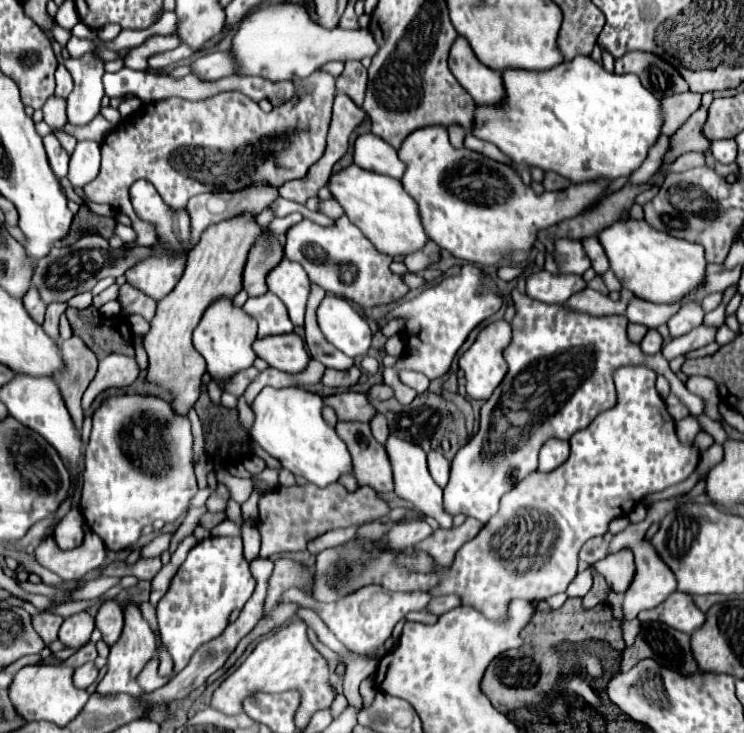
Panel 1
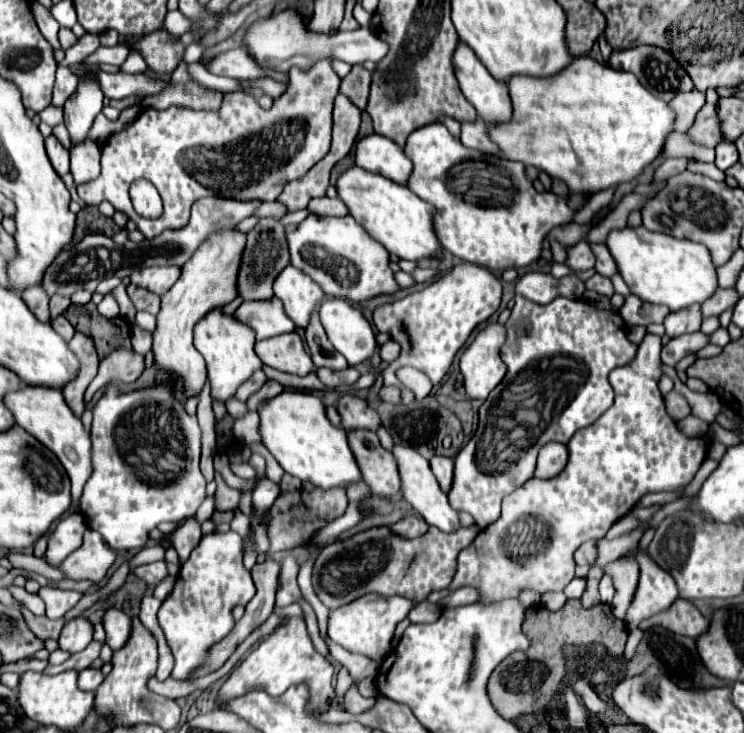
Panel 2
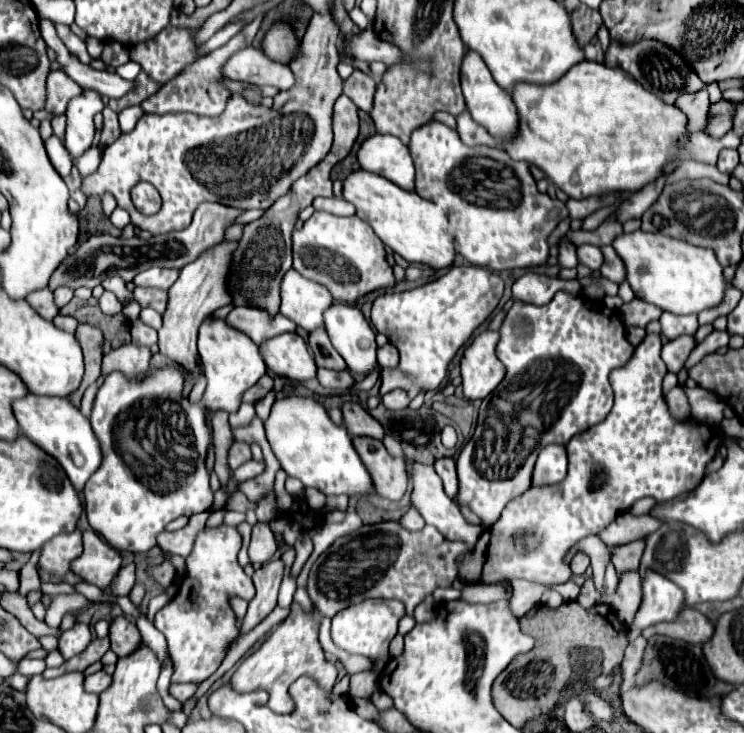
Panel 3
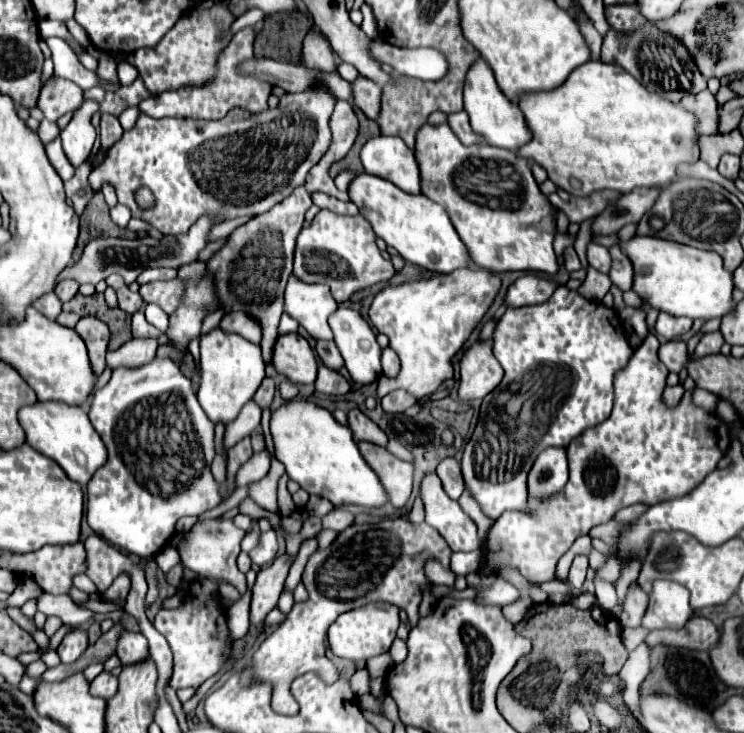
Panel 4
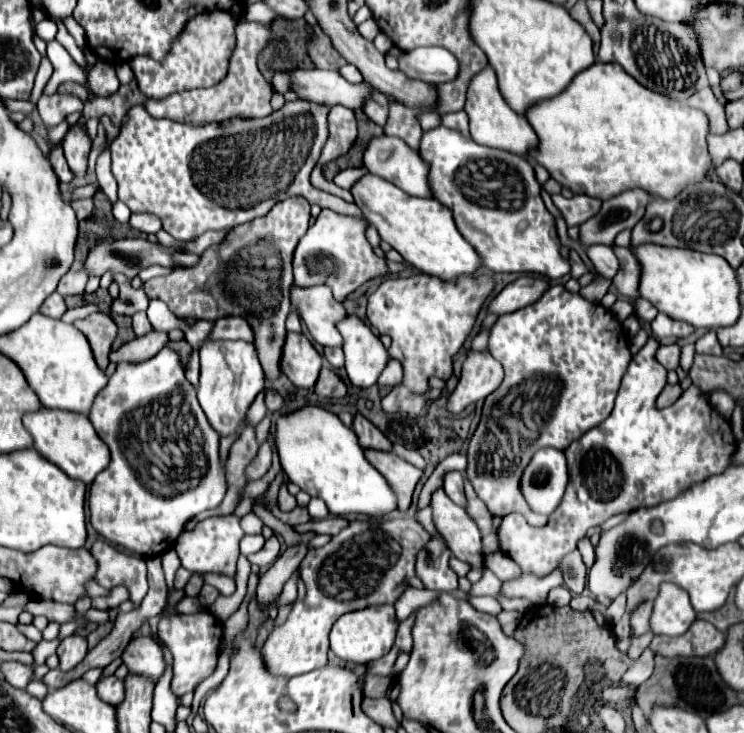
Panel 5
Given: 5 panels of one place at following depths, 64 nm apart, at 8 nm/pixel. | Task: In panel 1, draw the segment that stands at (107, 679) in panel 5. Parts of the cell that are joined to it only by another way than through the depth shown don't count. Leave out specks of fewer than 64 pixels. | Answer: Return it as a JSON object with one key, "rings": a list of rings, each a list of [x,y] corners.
{"rings":[[[90,662],[90,664],[78,666],[74,670],[74,678],[72,680],[74,680],[74,686],[76,688],[88,688],[96,680],[96,676],[98,676],[98,670],[96,670],[94,662]]]}

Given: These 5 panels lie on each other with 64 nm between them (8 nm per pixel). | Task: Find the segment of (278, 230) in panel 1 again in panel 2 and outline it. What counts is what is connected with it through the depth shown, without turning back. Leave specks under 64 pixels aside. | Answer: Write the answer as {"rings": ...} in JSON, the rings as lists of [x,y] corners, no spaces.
{"rings":[[[308,208],[303,210],[296,210],[296,212],[292,212],[292,214],[288,214],[288,216],[284,216],[282,218],[282,224],[288,228],[288,226],[296,226],[296,224],[300,224],[306,216],[309,216],[311,211]]]}

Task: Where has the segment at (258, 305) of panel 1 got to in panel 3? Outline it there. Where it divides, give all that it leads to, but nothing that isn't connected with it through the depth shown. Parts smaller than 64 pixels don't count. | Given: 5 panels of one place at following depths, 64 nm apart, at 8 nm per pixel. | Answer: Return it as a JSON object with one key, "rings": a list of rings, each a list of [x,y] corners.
{"rings":[[[238,306],[234,308],[226,322],[242,332],[246,332],[256,344],[280,336],[284,332],[294,332],[296,324],[292,320],[288,320],[286,316],[282,316],[280,312],[276,316],[270,316],[266,310],[262,308],[254,308],[254,306]]]}

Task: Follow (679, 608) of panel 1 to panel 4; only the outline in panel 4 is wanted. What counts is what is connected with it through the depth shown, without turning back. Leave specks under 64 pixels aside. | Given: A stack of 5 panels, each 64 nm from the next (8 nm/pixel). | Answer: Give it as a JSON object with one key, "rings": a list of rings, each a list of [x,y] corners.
{"rings":[[[692,616],[678,632],[676,630],[652,630],[646,636],[646,644],[678,644],[692,650],[710,650],[720,638],[718,628],[702,616]]]}

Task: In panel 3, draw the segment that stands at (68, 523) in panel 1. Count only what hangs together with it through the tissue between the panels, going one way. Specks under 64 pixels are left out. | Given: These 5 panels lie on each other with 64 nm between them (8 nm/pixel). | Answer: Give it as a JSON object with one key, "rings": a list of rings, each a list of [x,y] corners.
{"rings":[[[76,528],[72,532],[62,532],[44,544],[40,566],[40,578],[46,582],[60,582],[56,576],[70,572],[70,562],[80,556],[82,548],[82,532]]]}

